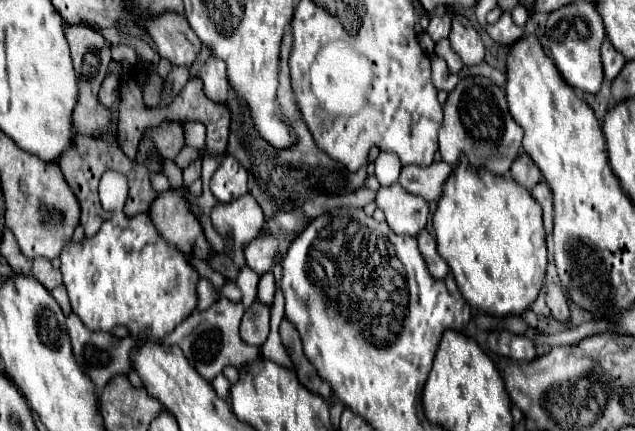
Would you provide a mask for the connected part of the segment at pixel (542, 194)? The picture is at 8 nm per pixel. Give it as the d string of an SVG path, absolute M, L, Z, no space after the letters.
M542 181L538 183L538 187L534 187L532 191L532 197L538 201L538 205L542 207L542 215L544 215L544 229L546 229L546 243L548 243L548 265L550 265L550 271L552 271L552 223L554 223L554 211L552 211L552 191L548 189L548 185Z

